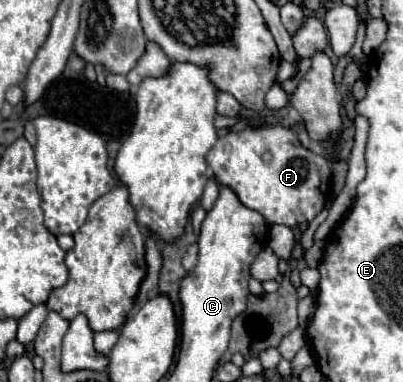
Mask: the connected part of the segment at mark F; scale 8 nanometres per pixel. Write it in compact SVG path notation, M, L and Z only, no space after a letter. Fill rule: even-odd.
M282 124L244 128L218 138L206 156L206 164L214 172L216 182L232 188L246 208L260 212L268 224L284 224L290 228L312 222L324 208L332 176L330 162L306 150L298 134Z

